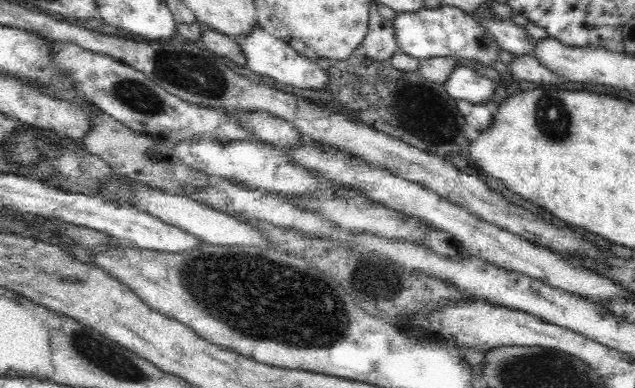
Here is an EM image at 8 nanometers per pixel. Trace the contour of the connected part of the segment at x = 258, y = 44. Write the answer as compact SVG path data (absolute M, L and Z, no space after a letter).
M256 25L238 45L246 57L246 67L262 77L270 77L282 85L294 85L298 89L322 89L326 85L326 71L316 61L300 55L288 41L276 39L260 25Z

